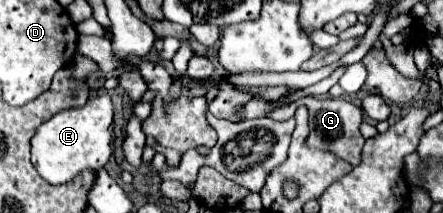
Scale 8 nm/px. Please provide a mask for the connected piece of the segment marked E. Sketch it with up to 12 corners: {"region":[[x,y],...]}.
{"region":[[108,93],[66,109],[32,137],[32,163],[50,185],[110,155]]}

